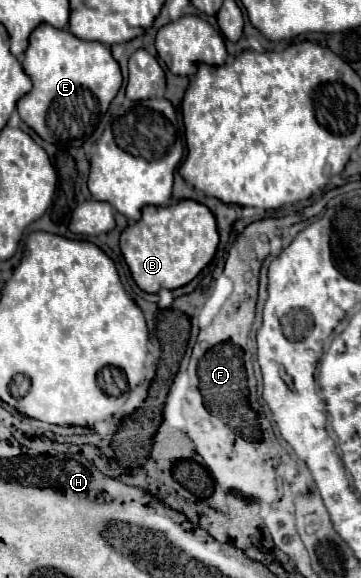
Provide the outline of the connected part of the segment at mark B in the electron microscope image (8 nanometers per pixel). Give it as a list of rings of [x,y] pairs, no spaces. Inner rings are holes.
[[[180,200],[172,206],[146,206],[142,218],[126,226],[120,236],[120,250],[140,290],[156,294],[160,288],[180,288],[194,280],[214,258],[218,246],[216,218],[208,206],[196,200]]]

